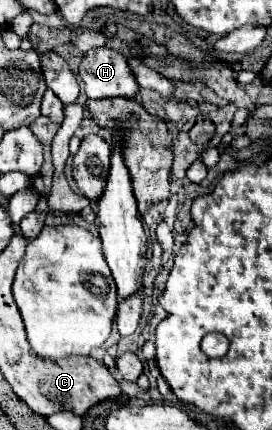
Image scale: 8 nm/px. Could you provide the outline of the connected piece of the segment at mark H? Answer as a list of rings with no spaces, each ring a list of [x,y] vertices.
[[[108,47],[90,49],[84,55],[80,63],[80,79],[86,85],[88,99],[134,99],[138,91],[138,83],[128,61],[118,51]]]

